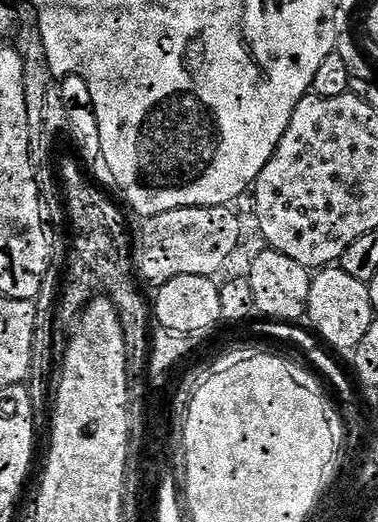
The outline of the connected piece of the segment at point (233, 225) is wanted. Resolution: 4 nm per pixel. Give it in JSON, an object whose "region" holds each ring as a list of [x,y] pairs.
{"region":[[[194,206],[147,217],[134,248],[139,279],[145,285],[159,286],[183,276],[215,277],[240,244],[240,220],[232,210],[228,206]]]}

